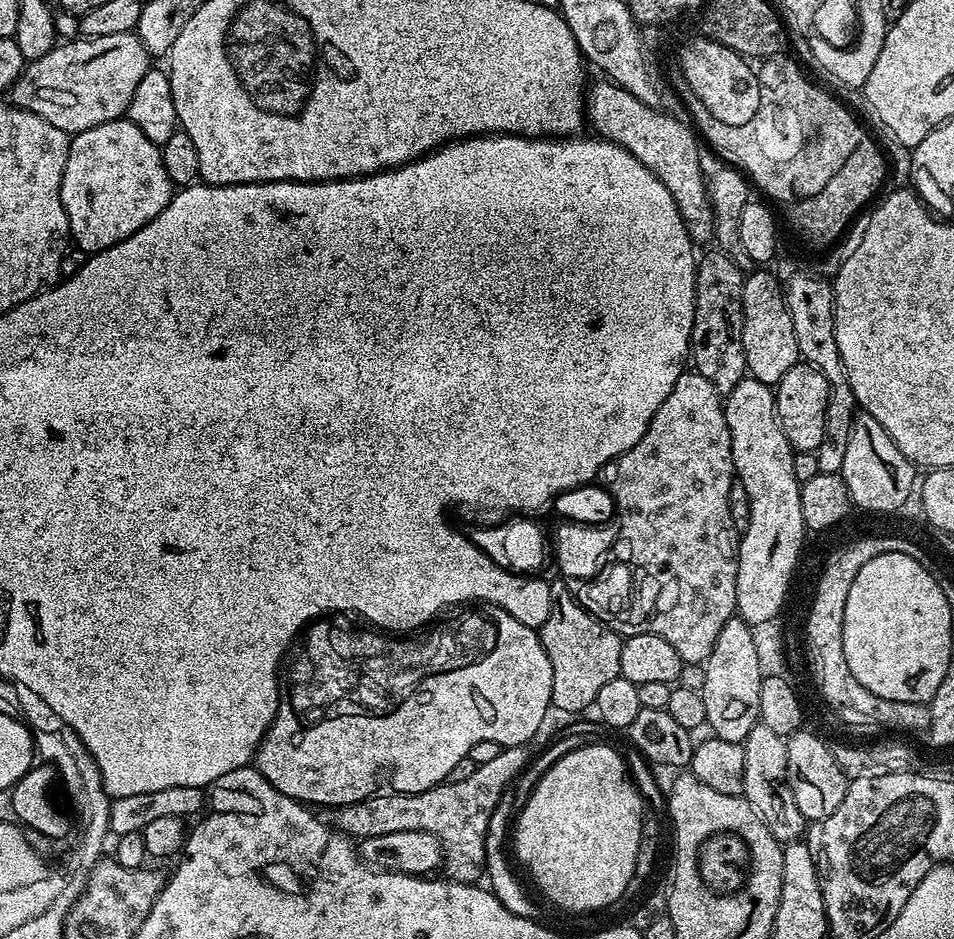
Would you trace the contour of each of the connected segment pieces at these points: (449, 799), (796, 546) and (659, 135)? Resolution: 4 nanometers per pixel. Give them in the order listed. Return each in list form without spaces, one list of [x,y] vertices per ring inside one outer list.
[[[527,747],[501,748],[498,758],[490,762],[482,762],[476,765],[474,774],[462,782],[450,782],[436,784],[425,792],[406,792],[403,794],[377,794],[366,798],[357,804],[345,804],[337,807],[334,824],[339,831],[349,838],[363,838],[365,836],[377,836],[378,834],[390,834],[402,830],[424,830],[435,832],[440,845],[444,847],[444,863],[442,865],[447,879],[457,880],[459,884],[476,884],[485,875],[486,846],[484,839],[488,833],[488,823],[494,813],[501,807],[500,795],[508,783],[515,781],[523,773],[530,763],[530,752]]]
[[[751,378],[742,379],[738,386],[734,386],[734,390],[726,393],[723,406],[726,426],[730,430],[736,480],[746,490],[746,498],[750,498],[750,522],[741,535],[738,554],[736,612],[740,619],[755,626],[780,616],[780,607],[788,596],[788,587],[792,584],[792,575],[796,572],[796,563],[799,562],[800,551],[804,548],[806,529],[802,518],[801,483],[798,478],[794,478],[794,449],[786,438],[776,413],[776,393],[773,385]]]
[[[600,78],[600,81],[593,88],[591,85],[586,96],[586,114],[590,119],[590,124],[593,124],[600,131],[597,133],[603,139],[620,144],[626,150],[630,150],[630,154],[634,154],[637,163],[643,165],[645,171],[649,172],[660,183],[660,187],[667,190],[669,196],[674,198],[676,210],[682,214],[684,224],[687,226],[693,241],[711,241],[714,236],[714,205],[712,199],[708,197],[708,182],[704,175],[702,155],[700,156],[700,148],[696,145],[697,133],[687,123],[684,125],[682,121],[675,120],[674,117],[659,112],[660,110],[659,107],[634,98],[634,94],[627,92],[621,84],[613,84],[607,78]]]

